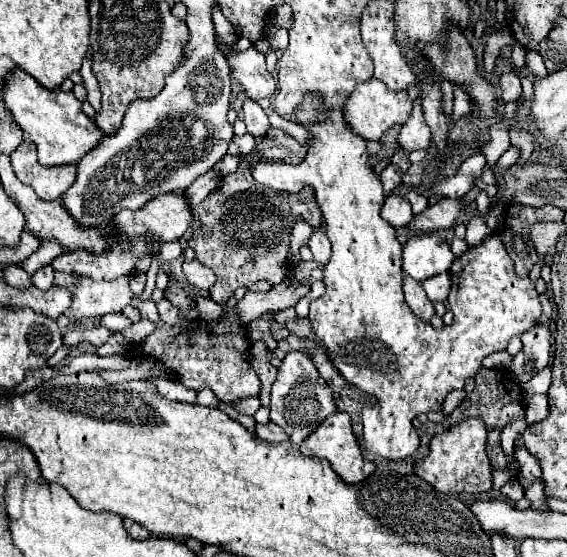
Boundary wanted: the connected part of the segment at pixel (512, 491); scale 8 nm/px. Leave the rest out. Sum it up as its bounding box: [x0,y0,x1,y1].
[500,478,524,501]

